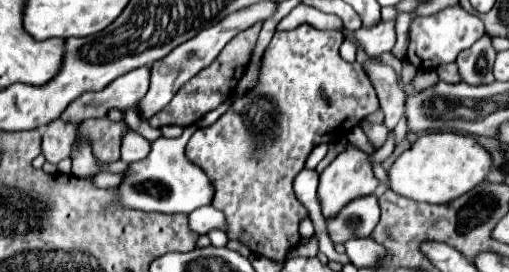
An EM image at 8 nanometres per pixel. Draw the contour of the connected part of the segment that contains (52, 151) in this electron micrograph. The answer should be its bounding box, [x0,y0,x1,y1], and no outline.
[43,120,75,164]

